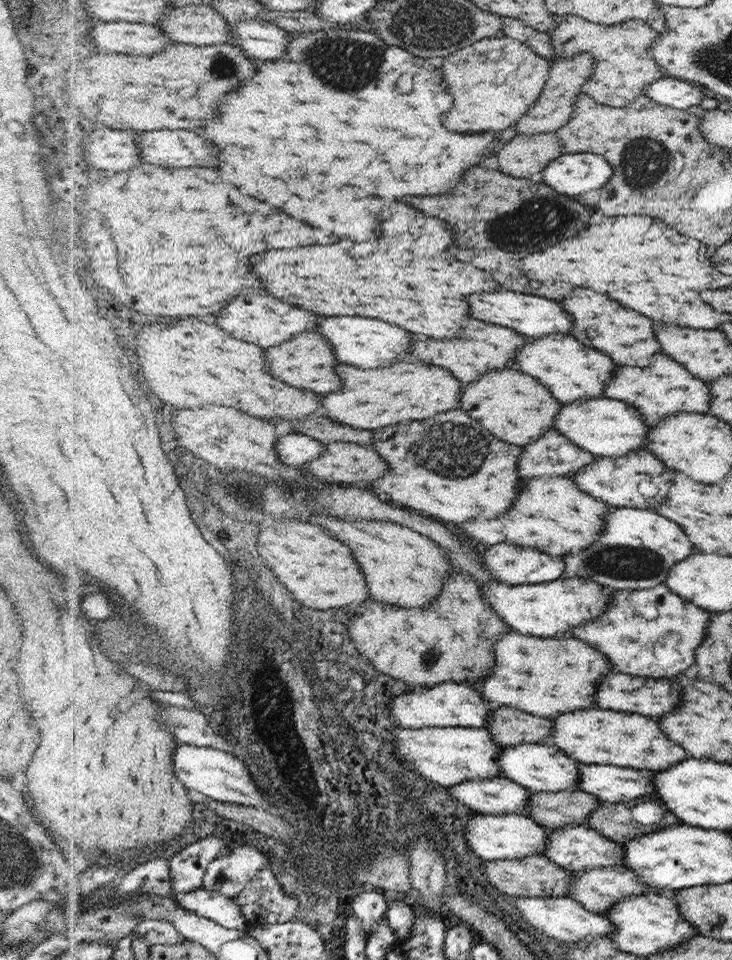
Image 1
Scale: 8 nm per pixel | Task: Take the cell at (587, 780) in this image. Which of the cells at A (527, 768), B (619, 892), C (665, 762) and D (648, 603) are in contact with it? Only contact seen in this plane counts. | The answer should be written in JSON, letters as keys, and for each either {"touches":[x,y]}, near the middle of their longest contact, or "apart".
{"A":{"touches":[578,775]},"B":"apart","C":{"touches":[617,765]},"D":"apart"}

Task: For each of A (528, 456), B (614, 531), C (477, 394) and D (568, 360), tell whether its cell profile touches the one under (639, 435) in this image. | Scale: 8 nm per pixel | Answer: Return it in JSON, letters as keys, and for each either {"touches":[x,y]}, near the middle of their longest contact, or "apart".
{"A":{"touches":[573,441]},"B":"apart","C":{"touches":[555,415]},"D":{"touches":[583,400]}}

